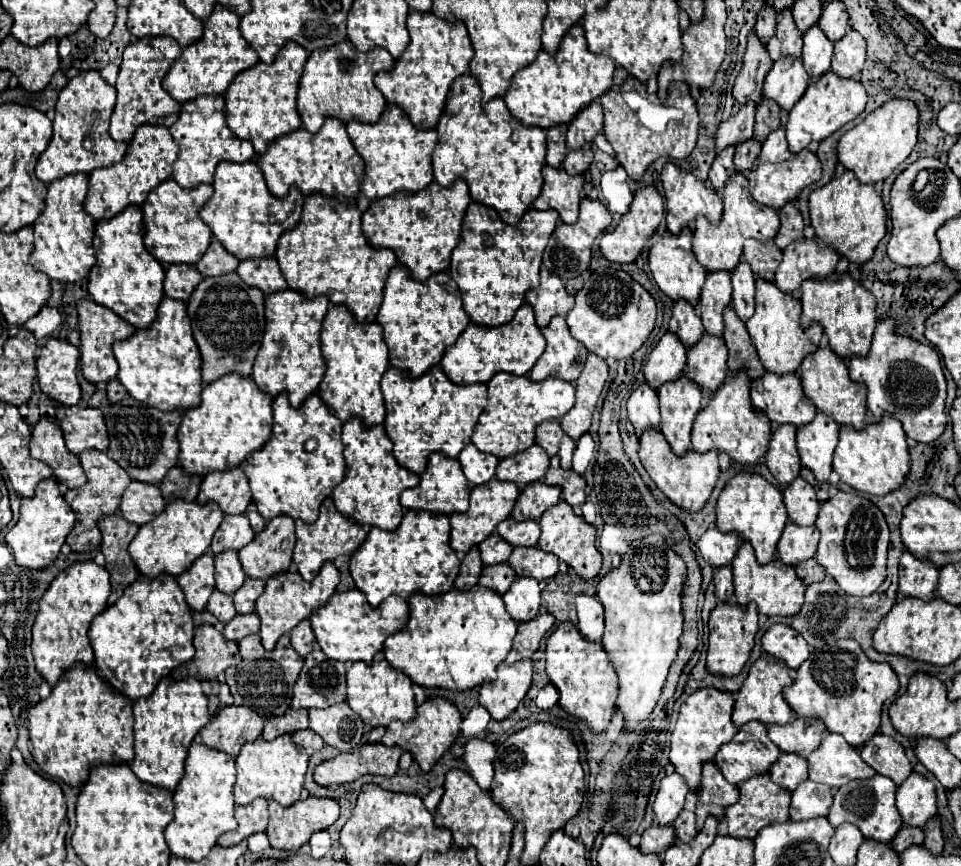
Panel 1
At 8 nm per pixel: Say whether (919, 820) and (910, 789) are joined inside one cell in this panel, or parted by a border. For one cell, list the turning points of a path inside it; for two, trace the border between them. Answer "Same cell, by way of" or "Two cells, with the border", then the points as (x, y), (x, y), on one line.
Same cell, by way of (913, 805)

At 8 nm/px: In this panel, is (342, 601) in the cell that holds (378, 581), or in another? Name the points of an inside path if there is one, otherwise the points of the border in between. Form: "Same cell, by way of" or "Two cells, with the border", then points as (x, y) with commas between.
Two cells, with the border (356, 587), (365, 594), (368, 605), (374, 607), (382, 605), (393, 594), (399, 595), (408, 601)

